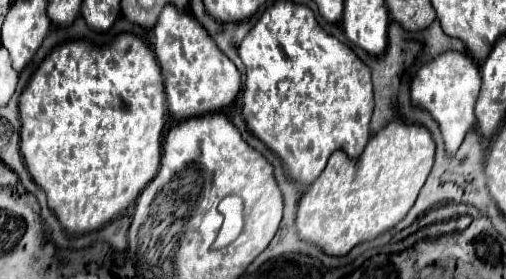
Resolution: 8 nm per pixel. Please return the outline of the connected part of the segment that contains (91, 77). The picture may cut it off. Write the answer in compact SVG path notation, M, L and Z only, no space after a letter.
M121 33L109 45L101 45L101 47L97 47L89 41L81 41L81 39L67 41L63 45L57 45L33 73L27 89L21 93L21 99L19 99L19 119L21 119L21 153L25 157L27 169L33 177L33 181L37 181L37 185L45 189L49 207L61 221L63 229L73 235L101 229L107 221L115 219L123 209L127 209L129 203L133 203L137 199L139 191L143 191L147 187L151 177L157 175L157 167L159 167L159 159L161 159L161 135L163 135L163 127L165 127L165 81L163 81L161 67L157 65L157 59L155 59L151 47L133 33Z

